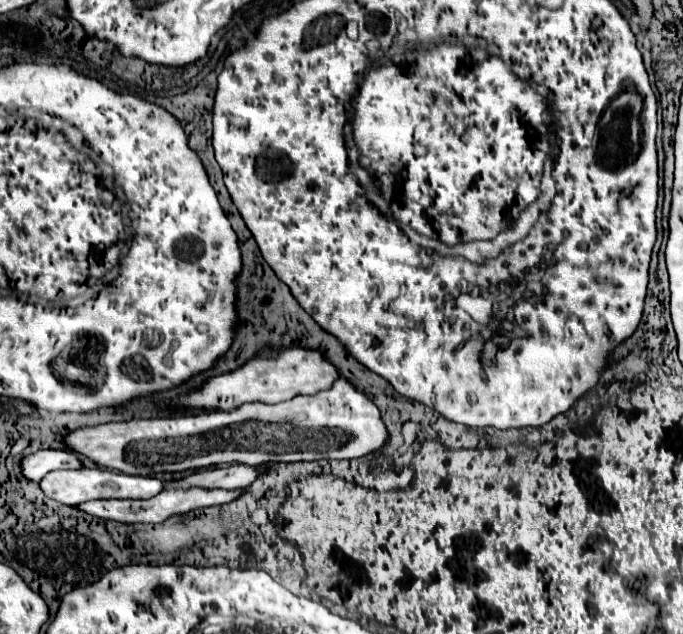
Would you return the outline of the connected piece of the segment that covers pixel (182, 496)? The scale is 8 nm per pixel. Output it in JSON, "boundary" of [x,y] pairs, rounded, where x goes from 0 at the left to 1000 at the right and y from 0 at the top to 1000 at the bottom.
{"boundary":[[[243,767],[231,782],[217,785],[217,789],[138,789],[138,792],[126,792],[117,795],[114,801],[149,817],[149,820],[170,820],[170,823],[184,823],[184,826],[199,826],[199,823],[211,823],[211,826],[231,826],[240,823],[249,814],[261,814],[261,811],[275,811],[278,804],[287,801],[299,801],[299,798],[319,798],[319,795],[334,795],[348,789],[357,779],[357,770],[346,770],[346,773],[328,773],[328,770],[293,770],[293,767],[281,767],[281,770],[252,770]]]}

